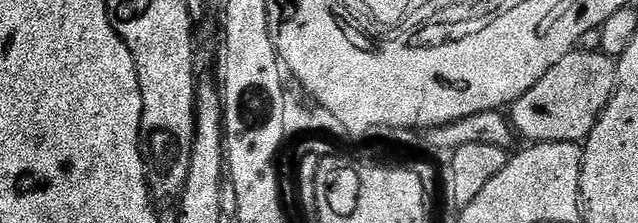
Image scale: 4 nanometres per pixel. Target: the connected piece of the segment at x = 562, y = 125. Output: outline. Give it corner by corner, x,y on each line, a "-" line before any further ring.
578,49
562,56
526,96
512,103
510,121
513,130
529,143
574,142
583,143
600,113
608,106
612,93
616,91
617,59
603,52
584,52

